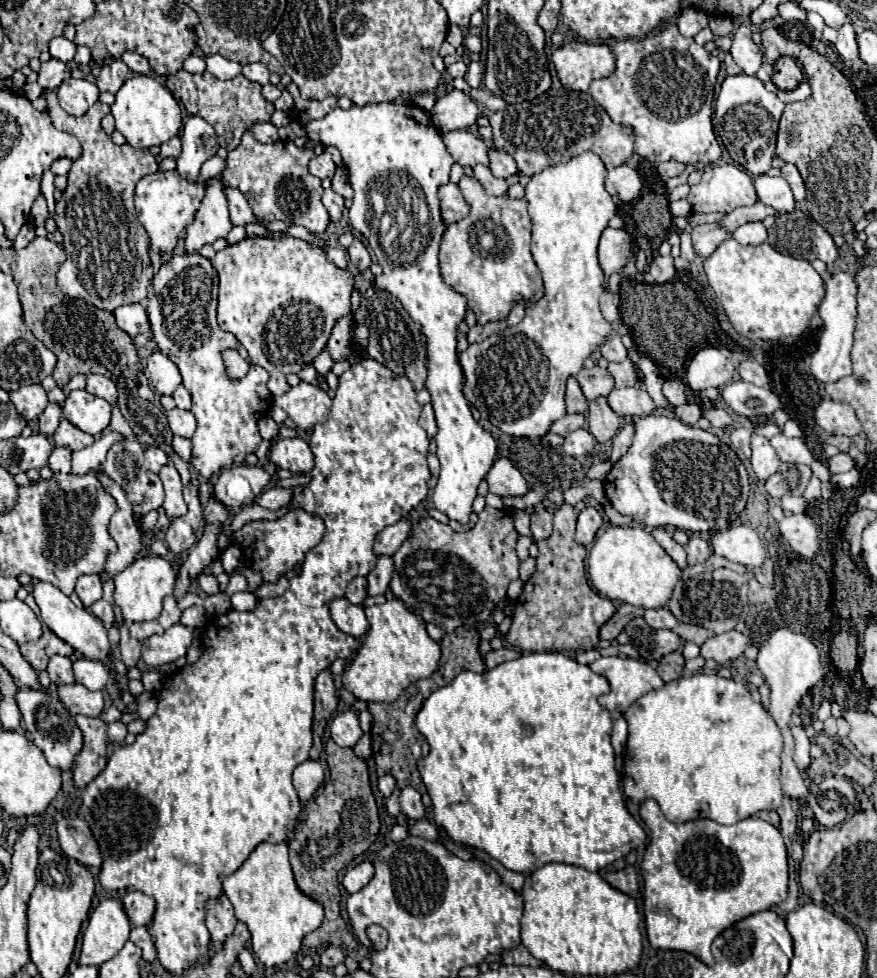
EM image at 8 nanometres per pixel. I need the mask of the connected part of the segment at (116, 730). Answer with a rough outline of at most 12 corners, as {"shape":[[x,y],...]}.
{"shape":[[122,722],[108,724],[108,742],[124,744],[126,726]]}

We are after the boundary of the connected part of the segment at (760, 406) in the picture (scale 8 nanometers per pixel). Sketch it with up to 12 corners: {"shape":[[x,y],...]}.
{"shape":[[732,382],[726,404],[742,416],[770,416],[780,408],[770,388]]}

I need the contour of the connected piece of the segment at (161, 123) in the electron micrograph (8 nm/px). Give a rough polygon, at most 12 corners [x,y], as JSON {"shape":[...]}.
{"shape":[[136,74],[110,106],[134,148],[168,142],[182,126],[172,92]]}

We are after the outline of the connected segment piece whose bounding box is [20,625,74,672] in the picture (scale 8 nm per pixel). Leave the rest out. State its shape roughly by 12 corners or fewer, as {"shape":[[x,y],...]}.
{"shape":[[42,625],[42,636],[20,644],[24,660],[42,672],[50,656],[72,656],[74,648]]}

